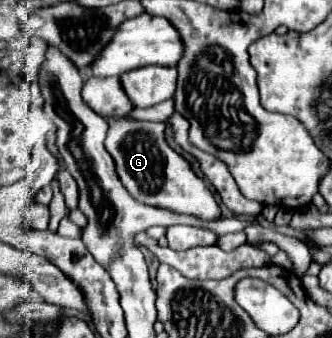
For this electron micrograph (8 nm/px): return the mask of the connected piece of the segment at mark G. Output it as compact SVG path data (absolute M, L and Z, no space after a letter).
M111 117L107 121L109 133L105 139L105 149L115 159L117 175L135 199L175 213L191 213L205 221L221 217L221 211L205 181L199 179L191 171L191 165L167 145L165 123L133 121L127 117Z

